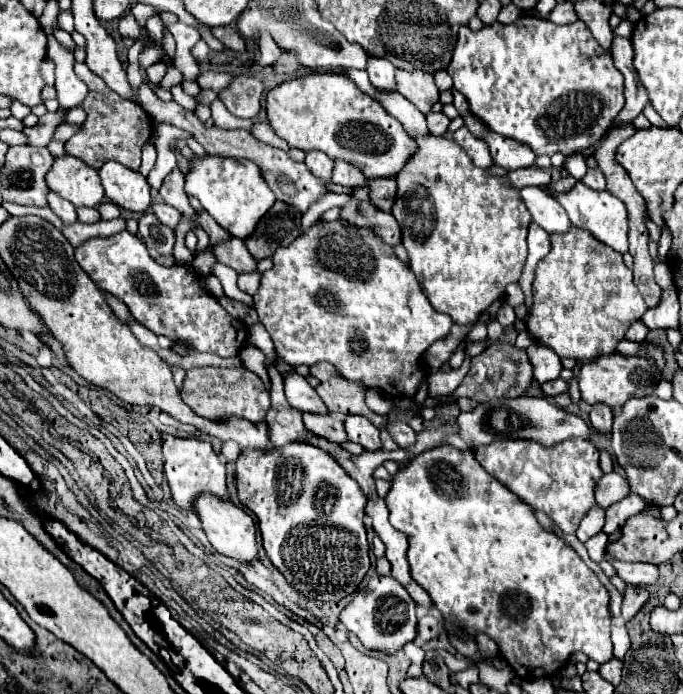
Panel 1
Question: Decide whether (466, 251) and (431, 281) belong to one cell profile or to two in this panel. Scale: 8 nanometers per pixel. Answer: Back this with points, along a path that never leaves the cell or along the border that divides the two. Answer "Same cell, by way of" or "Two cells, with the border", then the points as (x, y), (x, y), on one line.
Same cell, by way of (457, 277)

